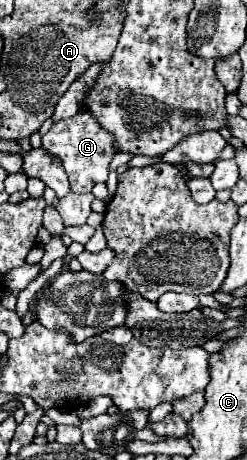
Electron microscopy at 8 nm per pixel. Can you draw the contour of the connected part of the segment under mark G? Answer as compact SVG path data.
M81 110L77 116L69 120L59 120L51 126L51 130L43 136L43 148L63 162L63 168L69 174L71 190L77 194L91 192L91 188L97 182L107 182L109 176L109 164L117 152L113 146L114 136L112 133L101 128L97 120L93 120L93 114L89 110Z

